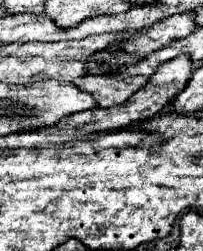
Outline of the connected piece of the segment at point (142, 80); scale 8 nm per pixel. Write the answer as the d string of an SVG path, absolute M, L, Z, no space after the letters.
M100 75L80 77L74 85L86 93L90 93L98 107L112 107L128 101L132 93L140 91L148 83L148 77L118 77Z

